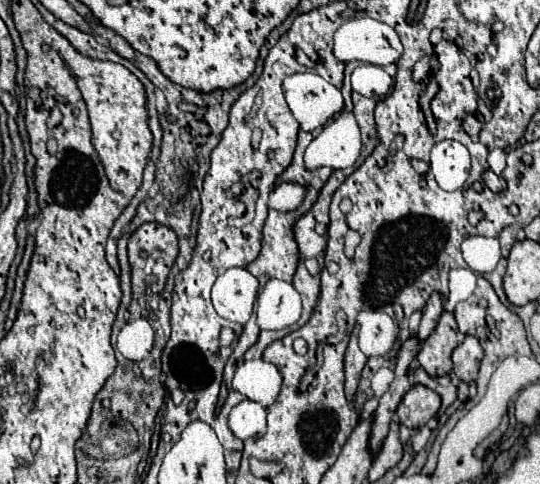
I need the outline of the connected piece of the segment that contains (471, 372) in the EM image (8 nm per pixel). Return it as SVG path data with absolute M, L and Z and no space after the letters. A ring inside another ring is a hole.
M466 335L466 339L452 351L454 373L458 375L458 379L472 383L478 375L482 357L484 357L484 349L478 343L478 339L472 335Z

